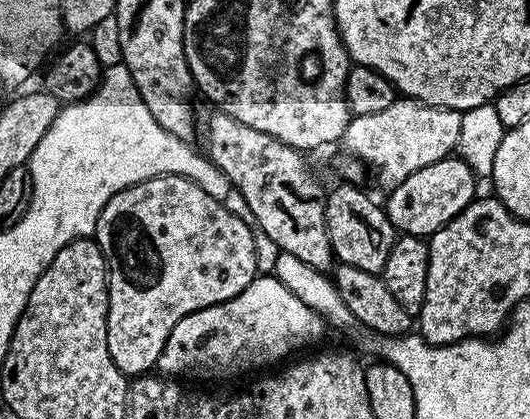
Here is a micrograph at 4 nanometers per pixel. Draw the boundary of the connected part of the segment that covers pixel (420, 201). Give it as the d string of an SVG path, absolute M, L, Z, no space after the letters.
M458 156L443 157L422 171L414 171L410 179L402 179L398 187L387 194L386 212L397 234L409 237L429 238L442 228L450 219L454 219L477 196L478 178L470 167Z

